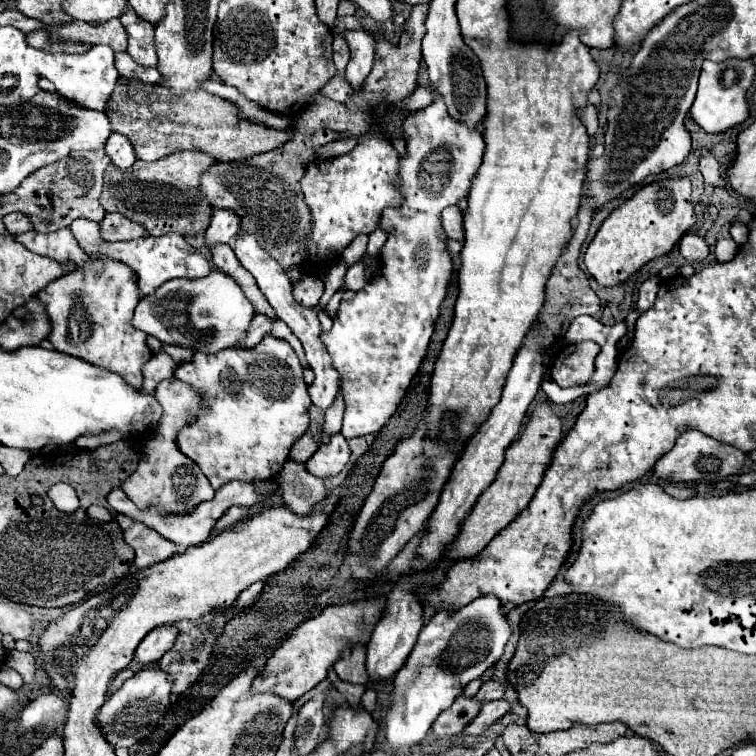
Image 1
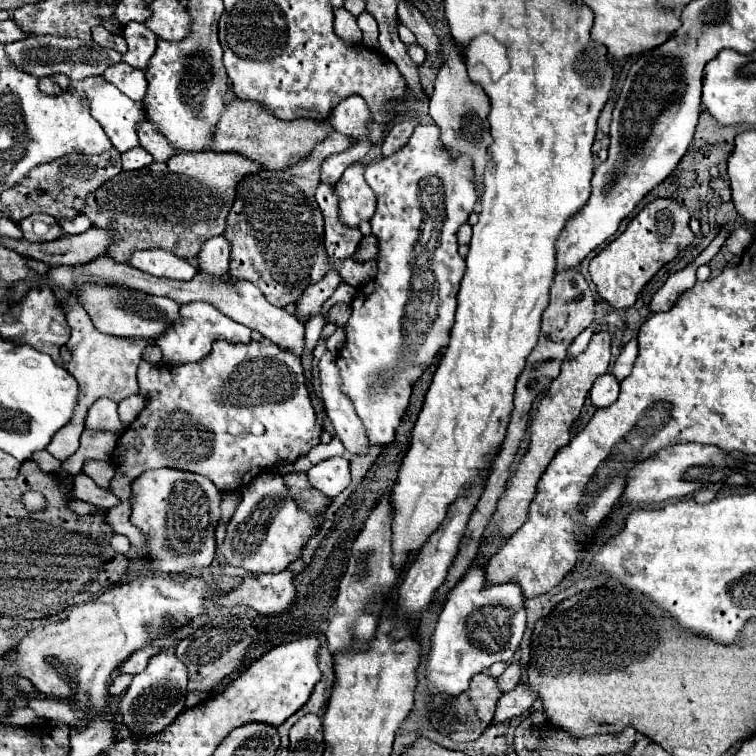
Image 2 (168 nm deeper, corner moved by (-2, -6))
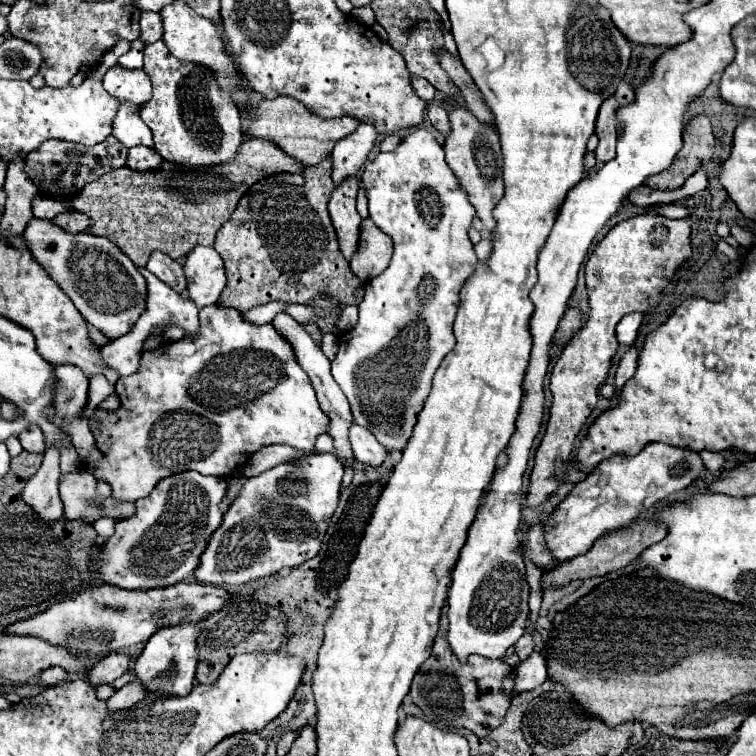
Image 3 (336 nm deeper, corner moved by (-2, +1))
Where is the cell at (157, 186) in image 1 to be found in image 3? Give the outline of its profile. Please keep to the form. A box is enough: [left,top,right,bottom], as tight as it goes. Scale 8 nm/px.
[71,138,303,268]

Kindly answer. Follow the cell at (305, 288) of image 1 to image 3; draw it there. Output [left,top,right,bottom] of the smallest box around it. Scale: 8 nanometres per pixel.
[329,176,361,258]

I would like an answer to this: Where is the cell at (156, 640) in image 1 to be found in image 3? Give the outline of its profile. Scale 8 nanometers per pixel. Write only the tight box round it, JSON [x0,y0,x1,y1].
[89,652,133,684]

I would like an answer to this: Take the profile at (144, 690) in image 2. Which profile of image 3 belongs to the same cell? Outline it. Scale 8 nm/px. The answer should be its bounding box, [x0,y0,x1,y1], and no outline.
[135,624,201,700]

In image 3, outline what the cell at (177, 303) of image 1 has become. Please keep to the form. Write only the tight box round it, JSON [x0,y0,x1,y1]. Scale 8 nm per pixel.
[23,218,147,338]

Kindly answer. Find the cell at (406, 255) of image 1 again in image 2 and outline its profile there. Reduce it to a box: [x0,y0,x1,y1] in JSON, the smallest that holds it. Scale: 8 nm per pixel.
[335,125,477,445]

